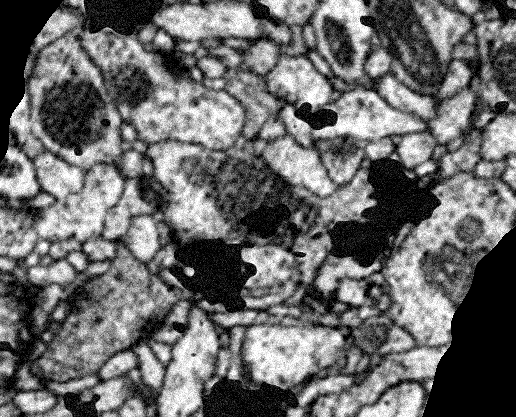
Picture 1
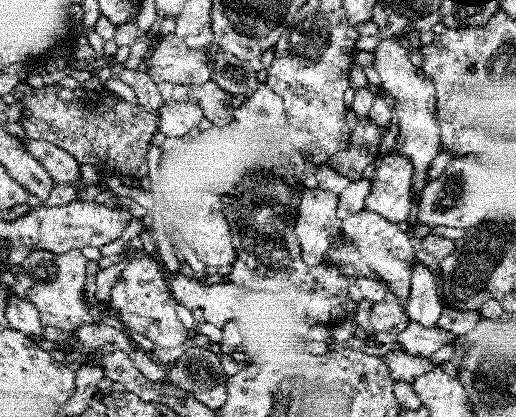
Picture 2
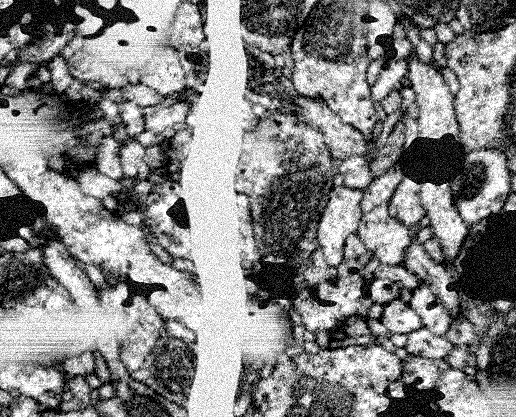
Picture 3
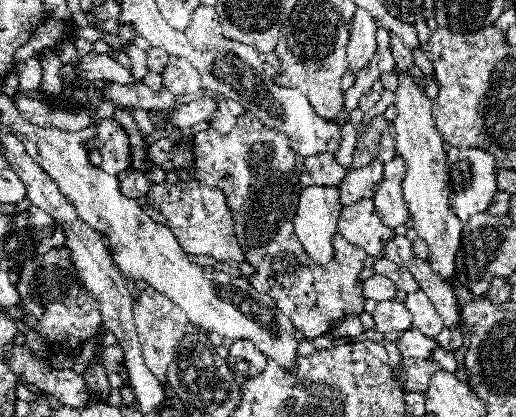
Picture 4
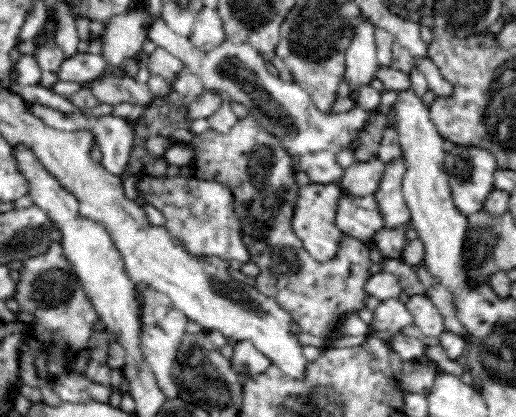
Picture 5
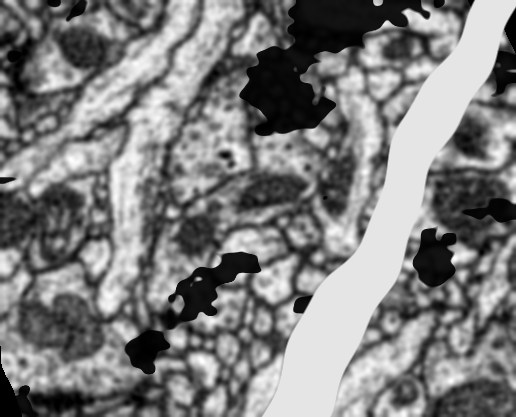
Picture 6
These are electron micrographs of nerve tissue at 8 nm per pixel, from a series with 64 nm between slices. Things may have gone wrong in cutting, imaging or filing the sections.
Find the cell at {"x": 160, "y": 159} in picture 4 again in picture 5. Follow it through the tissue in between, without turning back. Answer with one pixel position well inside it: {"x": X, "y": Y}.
{"x": 156, "y": 145}

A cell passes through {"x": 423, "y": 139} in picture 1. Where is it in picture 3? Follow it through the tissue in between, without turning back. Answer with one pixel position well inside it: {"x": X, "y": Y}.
{"x": 398, "y": 317}

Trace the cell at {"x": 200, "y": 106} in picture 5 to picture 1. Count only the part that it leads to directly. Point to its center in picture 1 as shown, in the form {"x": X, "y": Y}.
{"x": 142, "y": 238}

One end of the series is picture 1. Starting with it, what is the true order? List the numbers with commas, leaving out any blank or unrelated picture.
1, 2, 3, 4, 5, 6

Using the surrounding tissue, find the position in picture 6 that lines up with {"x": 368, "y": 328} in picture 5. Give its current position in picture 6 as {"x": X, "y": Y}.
{"x": 183, "y": 351}

